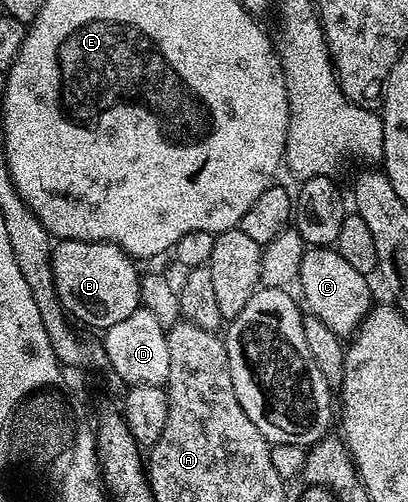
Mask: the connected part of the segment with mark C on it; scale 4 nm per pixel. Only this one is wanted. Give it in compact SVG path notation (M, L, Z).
M311 247L304 252L301 259L301 271L297 289L303 292L302 304L312 317L321 319L329 331L344 339L350 338L359 324L367 318L373 298L367 286L368 278L347 262L333 247Z

